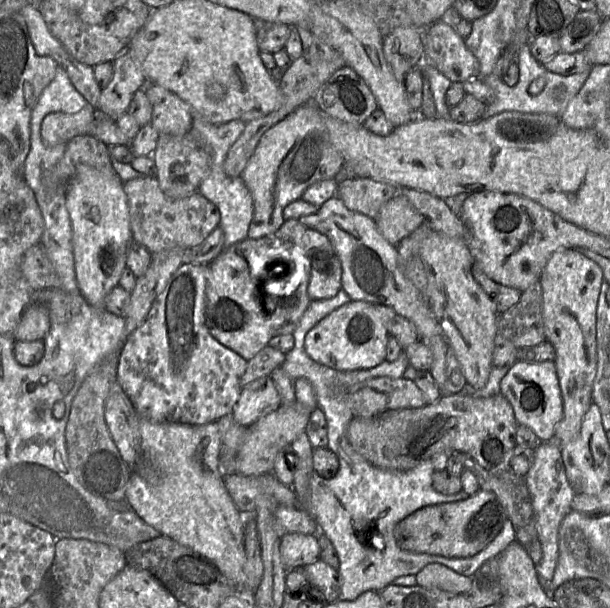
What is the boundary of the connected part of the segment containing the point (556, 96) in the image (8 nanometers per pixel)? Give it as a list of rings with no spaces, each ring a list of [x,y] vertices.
[[[528,43],[523,45],[518,52],[516,62],[519,67],[519,79],[514,86],[506,85],[501,77],[493,74],[482,79],[494,94],[494,101],[486,106],[483,114],[485,118],[490,118],[507,111],[543,113],[560,117],[589,76],[590,71],[573,75],[552,73],[545,69],[544,65],[533,57],[530,50],[530,43]]]

